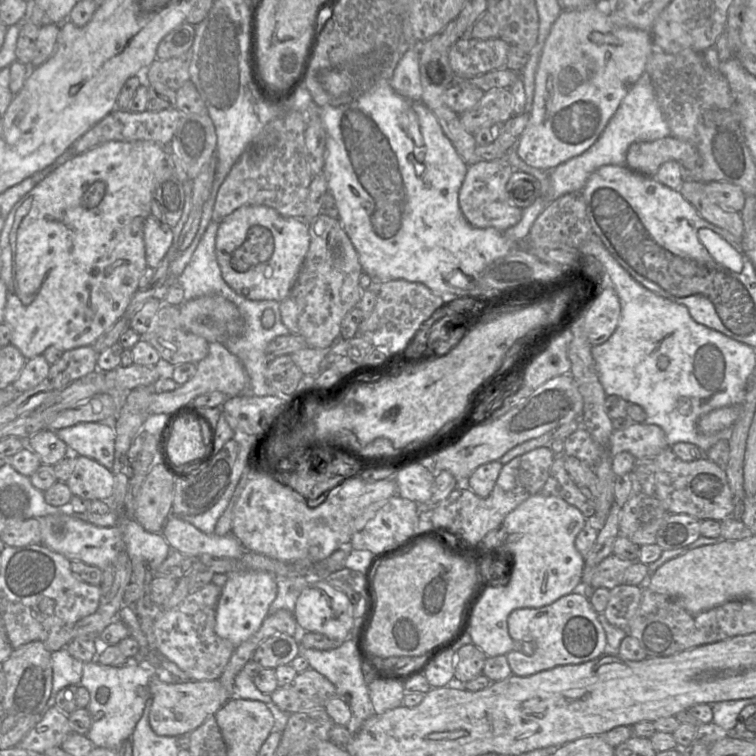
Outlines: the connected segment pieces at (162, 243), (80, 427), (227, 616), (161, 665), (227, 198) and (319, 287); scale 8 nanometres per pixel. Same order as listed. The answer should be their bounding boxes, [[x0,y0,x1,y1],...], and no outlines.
[[144,215,173,269],[55,422,115,470],[216,571,276,648],[48,605,189,750],[213,110,313,223],[280,213,362,349]]

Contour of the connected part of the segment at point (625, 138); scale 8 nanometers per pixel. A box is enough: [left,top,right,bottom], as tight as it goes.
[504,71,671,247]

